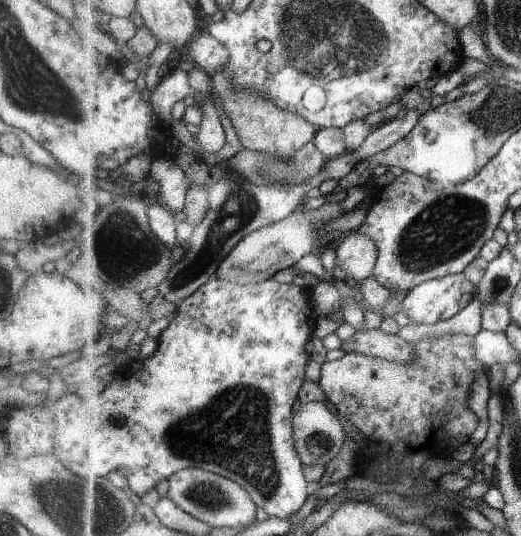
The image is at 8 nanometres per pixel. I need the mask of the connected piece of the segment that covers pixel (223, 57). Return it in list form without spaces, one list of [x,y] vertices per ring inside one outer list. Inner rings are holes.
[[[205,29],[195,34],[186,49],[186,55],[196,66],[202,67],[210,77],[223,71],[231,57],[230,51]]]

